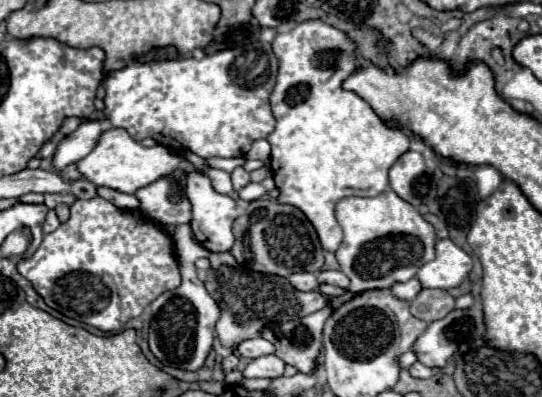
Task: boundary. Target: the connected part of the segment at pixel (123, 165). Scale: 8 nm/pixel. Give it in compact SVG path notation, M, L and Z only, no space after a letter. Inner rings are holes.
M105 129L101 133L95 149L77 163L77 169L87 181L95 183L97 187L109 187L109 189L115 189L121 193L135 193L139 187L145 187L145 185L157 181L159 177L169 175L177 169L189 171L191 165L187 161L183 161L183 157L171 155L167 151L167 147L163 147L163 145L143 147L125 129Z

